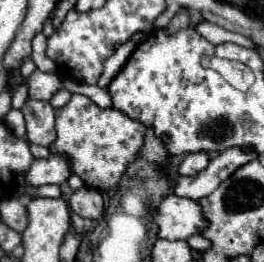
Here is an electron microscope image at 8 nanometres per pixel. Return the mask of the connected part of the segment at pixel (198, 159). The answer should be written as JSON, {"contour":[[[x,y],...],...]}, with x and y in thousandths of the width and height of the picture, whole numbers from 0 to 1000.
{"contour":[[[742,580],[742,588],[712,588],[689,626],[682,626],[682,664],[689,672],[735,672],[750,656],[765,656],[788,634],[795,603],[773,580]]]}

